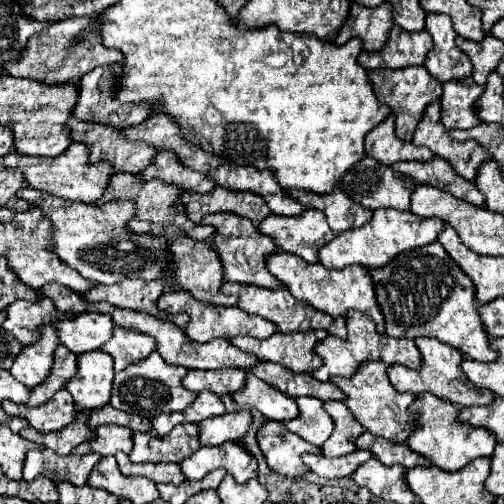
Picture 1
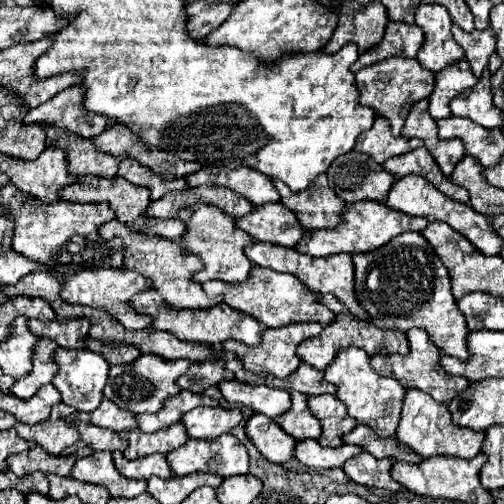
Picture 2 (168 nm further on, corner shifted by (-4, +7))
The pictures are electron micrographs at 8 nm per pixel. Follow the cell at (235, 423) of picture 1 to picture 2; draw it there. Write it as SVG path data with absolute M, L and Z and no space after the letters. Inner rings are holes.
M198 406L186 416L182 416L182 424L188 432L190 438L204 438L204 440L214 440L224 432L230 432L238 422L242 420L240 410L226 410L222 406L216 408L204 408Z

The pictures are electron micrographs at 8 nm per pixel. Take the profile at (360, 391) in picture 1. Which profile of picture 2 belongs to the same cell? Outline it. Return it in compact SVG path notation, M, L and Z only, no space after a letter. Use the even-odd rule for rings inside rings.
M344 348L342 352L338 352L338 356L332 360L330 368L324 370L324 380L336 386L336 398L346 404L348 414L356 422L370 426L380 438L394 436L394 432L398 428L400 410L402 410L402 398L404 398L406 390L394 378L378 376L370 368L370 356L364 350Z

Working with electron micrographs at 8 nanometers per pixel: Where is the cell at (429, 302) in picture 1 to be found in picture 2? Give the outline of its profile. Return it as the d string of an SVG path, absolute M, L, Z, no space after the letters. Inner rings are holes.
M408 232L390 240L382 248L364 254L352 254L354 260L354 292L358 304L368 312L370 322L378 328L396 328L408 332L410 328L422 328L428 332L440 352L468 358L466 336L468 328L460 314L454 296L450 294L450 276L430 244L418 234Z

